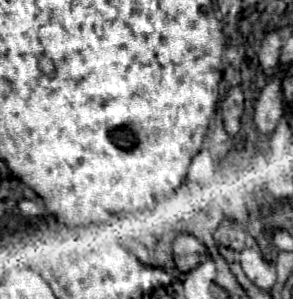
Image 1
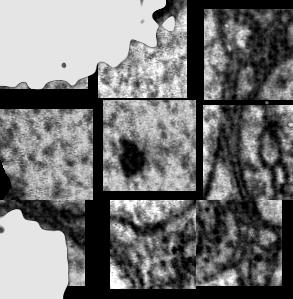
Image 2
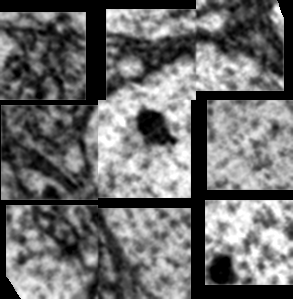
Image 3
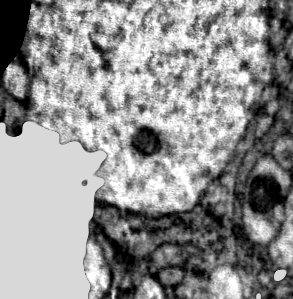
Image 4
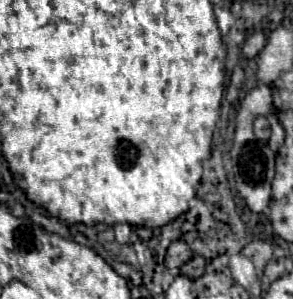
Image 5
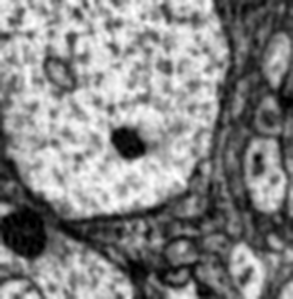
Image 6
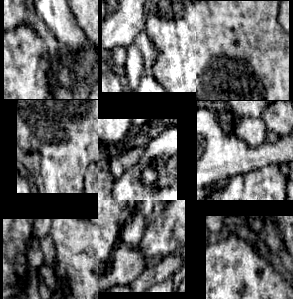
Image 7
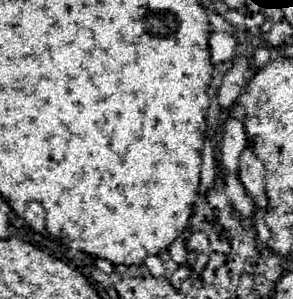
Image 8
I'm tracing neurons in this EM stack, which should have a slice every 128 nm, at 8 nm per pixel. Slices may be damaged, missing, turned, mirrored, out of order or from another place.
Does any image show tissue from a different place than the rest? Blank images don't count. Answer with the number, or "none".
7

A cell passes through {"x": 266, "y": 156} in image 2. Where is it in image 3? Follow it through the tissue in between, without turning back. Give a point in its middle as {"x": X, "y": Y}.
{"x": 61, "y": 230}

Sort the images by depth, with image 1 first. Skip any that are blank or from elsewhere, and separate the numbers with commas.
1, 6, 4, 5, 3, 2, 8

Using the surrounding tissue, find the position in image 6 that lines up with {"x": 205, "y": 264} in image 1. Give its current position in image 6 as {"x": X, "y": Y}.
{"x": 198, "y": 266}

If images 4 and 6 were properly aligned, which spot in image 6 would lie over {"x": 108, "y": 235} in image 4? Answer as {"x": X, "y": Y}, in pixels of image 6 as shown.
{"x": 117, "y": 249}

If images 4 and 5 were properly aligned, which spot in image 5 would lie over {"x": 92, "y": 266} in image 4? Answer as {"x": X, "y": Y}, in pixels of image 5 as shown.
{"x": 109, "y": 283}

